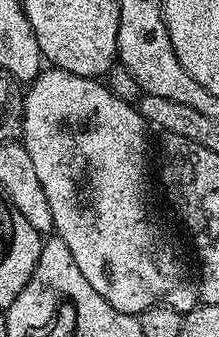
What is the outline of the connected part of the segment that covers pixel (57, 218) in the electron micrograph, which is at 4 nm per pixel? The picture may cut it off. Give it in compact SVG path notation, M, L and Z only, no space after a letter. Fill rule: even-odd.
M53 66L43 67L37 78L29 81L24 93L20 143L28 150L28 158L32 158L32 166L40 178L40 186L44 186L44 194L48 197L48 206L52 210L52 222L57 239L62 240L64 246L68 246L68 250L72 250L72 258L76 258L76 266L80 266L80 274L88 278L92 290L96 290L96 294L100 294L104 302L108 302L110 306L121 312L141 314L157 304L165 304L183 314L197 308L200 303L199 285L195 281L194 284L190 281L190 276L186 273L186 264L178 257L173 242L166 237L165 230L150 217L150 212L146 209L146 187L150 184L150 156L146 153L148 125L145 118L138 113L137 107L116 98L116 94L109 92L101 79L72 74L68 70Z

